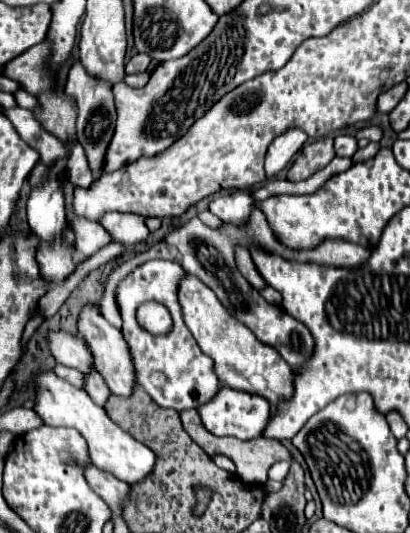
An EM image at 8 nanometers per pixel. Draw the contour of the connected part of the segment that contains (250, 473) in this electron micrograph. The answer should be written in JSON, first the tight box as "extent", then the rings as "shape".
{"extent":[181,409,295,485],"shape":[[[187,409],[187,411],[181,411],[181,423],[183,423],[183,429],[187,431],[187,435],[209,455],[209,457],[215,457],[215,455],[227,455],[235,465],[237,465],[237,473],[241,479],[245,479],[245,483],[249,485],[255,485],[257,479],[265,479],[267,477],[267,471],[273,463],[277,461],[291,461],[291,465],[295,463],[289,455],[289,451],[279,443],[279,441],[271,441],[271,439],[265,439],[265,437],[257,437],[257,439],[251,439],[251,441],[241,441],[235,437],[215,437],[211,435],[209,431],[205,431],[201,419],[197,417],[197,411],[195,409]]]}

